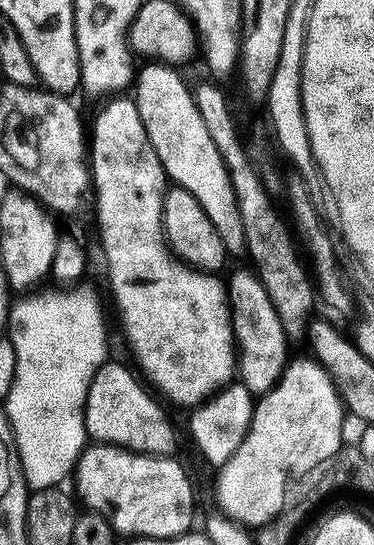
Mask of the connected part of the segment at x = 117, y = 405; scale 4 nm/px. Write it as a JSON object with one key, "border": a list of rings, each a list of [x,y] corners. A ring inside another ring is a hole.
{"border":[[[114,360],[104,362],[91,382],[85,408],[87,436],[92,443],[118,446],[136,454],[171,456],[175,450],[175,434],[167,418],[155,407],[153,399],[138,380]]]}

